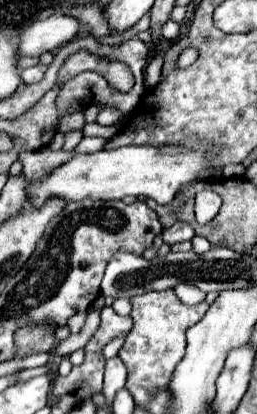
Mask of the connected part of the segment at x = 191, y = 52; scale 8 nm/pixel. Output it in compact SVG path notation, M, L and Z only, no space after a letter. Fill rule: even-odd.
M187 47L187 49L183 49L183 51L181 51L181 55L179 55L179 59L177 59L176 67L179 69L183 69L183 67L189 67L189 65L193 65L193 63L197 61L197 57L199 57L197 49L193 49L193 47Z

